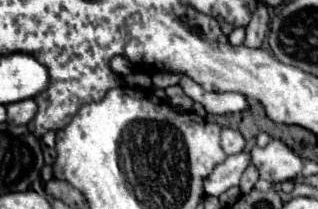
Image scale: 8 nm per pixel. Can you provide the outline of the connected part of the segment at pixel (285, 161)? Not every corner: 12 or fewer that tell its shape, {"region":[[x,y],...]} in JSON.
{"region":[[280,140],[252,150],[270,184],[302,174],[302,158]]}

